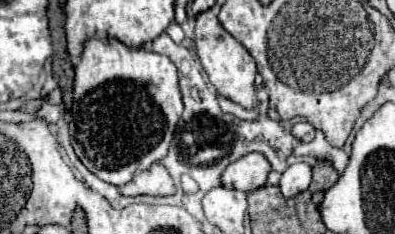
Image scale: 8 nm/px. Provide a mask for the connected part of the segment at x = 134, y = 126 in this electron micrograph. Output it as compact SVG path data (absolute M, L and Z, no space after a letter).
M88 39L86 41L86 47L84 47L84 53L82 53L82 61L76 65L76 77L74 77L74 103L72 103L72 117L70 117L70 135L72 139L78 143L80 149L84 151L76 151L78 159L96 175L100 177L102 181L106 183L112 183L112 185L126 185L134 175L146 171L150 165L158 163L160 159L166 157L168 153L168 147L170 147L170 141L174 137L174 129L176 129L176 123L182 115L182 97L180 97L180 89L178 89L178 73L176 73L176 67L174 63L166 57L166 55L158 55L158 53L152 53L152 51L146 51L146 49L136 49L136 51L130 51L126 45L110 39L108 43L100 41L100 39Z

